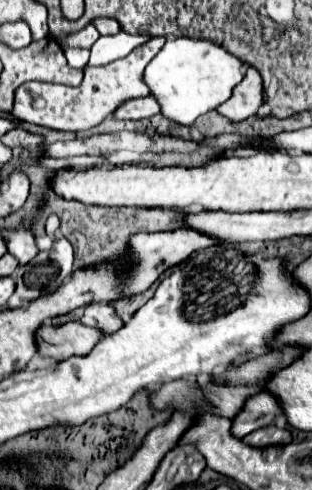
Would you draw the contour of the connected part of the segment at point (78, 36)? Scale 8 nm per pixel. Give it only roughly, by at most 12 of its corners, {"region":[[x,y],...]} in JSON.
{"region":[[89,23],[79,33],[67,35],[65,47],[91,47],[99,39],[97,29]]}

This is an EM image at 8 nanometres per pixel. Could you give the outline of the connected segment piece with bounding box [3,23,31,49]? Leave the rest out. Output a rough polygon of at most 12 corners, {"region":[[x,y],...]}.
{"region":[[11,25],[17,31],[15,43],[7,43],[9,47],[21,49],[31,43],[29,25]]}

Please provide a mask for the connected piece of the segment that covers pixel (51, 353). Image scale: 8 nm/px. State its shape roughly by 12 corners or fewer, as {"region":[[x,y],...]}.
{"region":[[79,321],[37,329],[41,357],[65,361],[87,355],[97,329]]}

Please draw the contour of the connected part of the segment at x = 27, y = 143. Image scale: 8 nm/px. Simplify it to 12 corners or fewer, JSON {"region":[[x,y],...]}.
{"region":[[13,129],[1,137],[7,147],[33,149],[43,137],[25,129]]}

